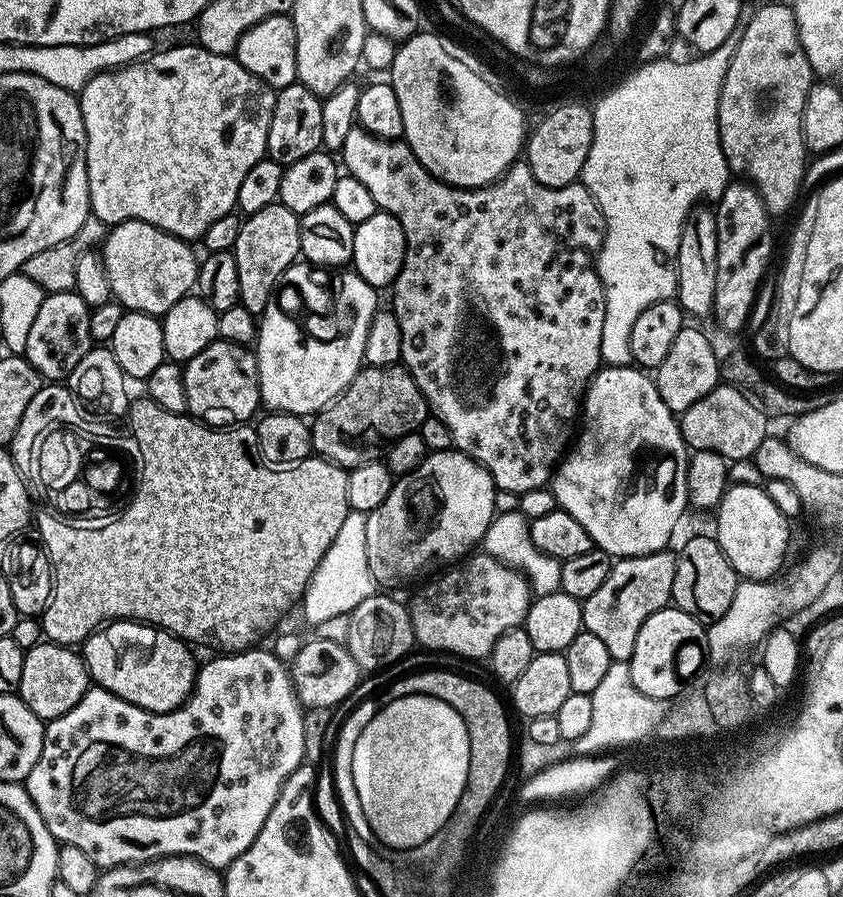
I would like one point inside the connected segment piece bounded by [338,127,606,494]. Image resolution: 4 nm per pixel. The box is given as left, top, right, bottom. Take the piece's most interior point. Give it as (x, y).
(500, 306)

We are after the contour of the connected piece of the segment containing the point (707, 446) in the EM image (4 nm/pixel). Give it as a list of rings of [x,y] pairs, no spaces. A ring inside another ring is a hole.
[[[723,382],[710,390],[706,398],[698,398],[694,406],[679,413],[678,419],[684,443],[692,452],[714,450],[714,454],[722,454],[722,458],[729,462],[751,461],[758,446],[770,435],[770,420],[765,416],[763,408],[747,392]]]

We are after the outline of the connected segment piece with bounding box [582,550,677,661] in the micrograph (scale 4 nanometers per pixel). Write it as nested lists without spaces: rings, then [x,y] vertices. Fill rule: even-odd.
[[[665,550],[617,559],[602,587],[582,602],[583,631],[595,634],[606,645],[606,650],[610,650],[613,661],[628,661],[634,654],[634,642],[638,639],[638,630],[642,630],[642,622],[672,604],[676,558],[675,551]]]

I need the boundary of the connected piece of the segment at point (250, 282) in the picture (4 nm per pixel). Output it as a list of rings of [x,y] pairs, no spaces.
[[[278,202],[265,206],[253,216],[244,216],[232,253],[234,262],[238,262],[239,303],[258,318],[266,310],[266,302],[270,302],[278,278],[282,278],[285,270],[297,263],[300,256],[300,217]]]

